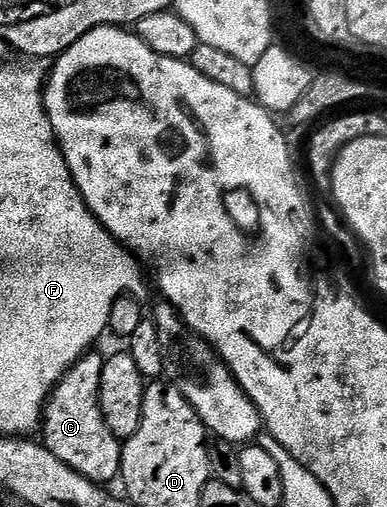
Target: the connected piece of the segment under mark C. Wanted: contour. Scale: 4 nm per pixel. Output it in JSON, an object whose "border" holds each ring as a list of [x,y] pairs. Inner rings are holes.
{"border":[[[88,352],[83,359],[56,384],[51,397],[45,403],[41,419],[41,441],[57,460],[61,460],[73,472],[85,476],[90,482],[111,484],[120,477],[123,468],[123,447],[120,439],[109,432],[99,403],[101,372],[104,355]]]}

